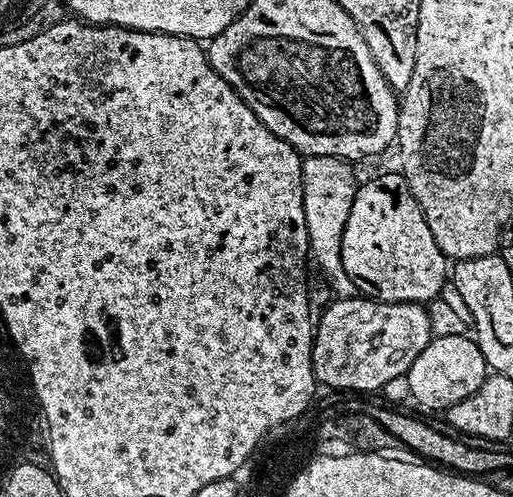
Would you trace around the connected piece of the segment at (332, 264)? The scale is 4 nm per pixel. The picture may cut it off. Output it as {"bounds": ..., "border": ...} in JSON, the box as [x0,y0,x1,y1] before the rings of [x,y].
{"bounds":[302,155,356,299],"border":[[[311,155],[302,160],[302,196],[310,238],[310,255],[326,274],[331,289],[335,291],[333,294],[344,299],[352,299],[356,295],[354,282],[342,264],[342,234],[344,225],[348,225],[348,213],[352,209],[356,190],[354,171],[350,167],[353,166],[345,159],[323,155]]]}

